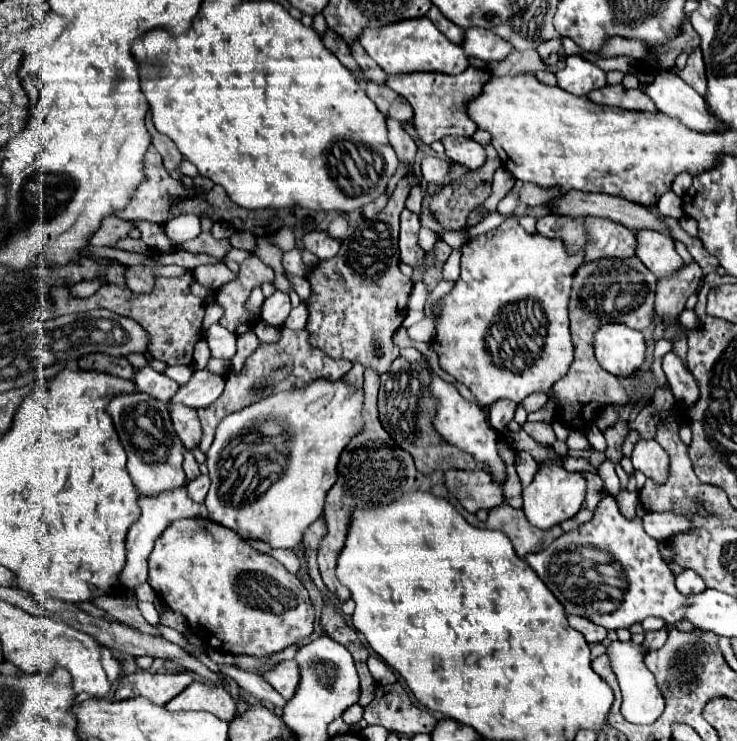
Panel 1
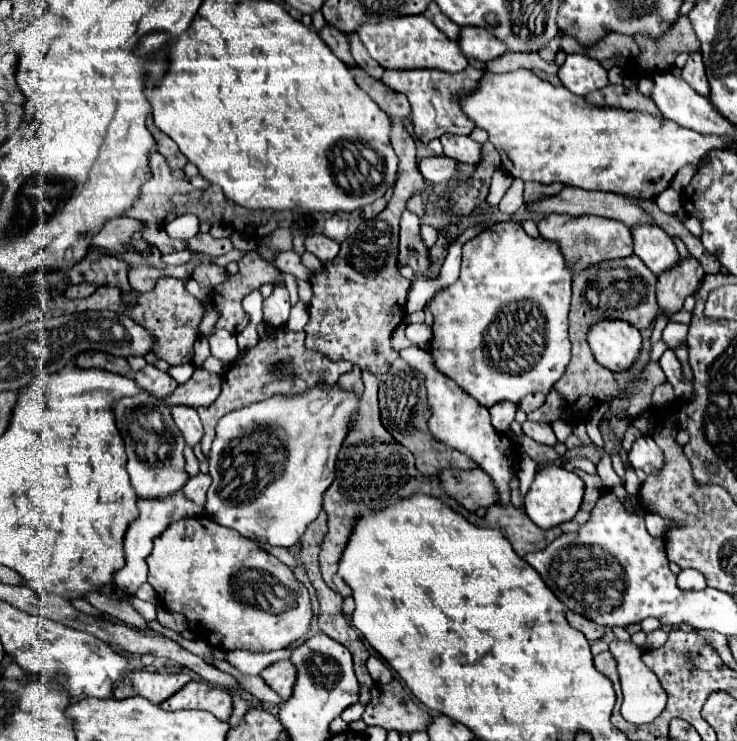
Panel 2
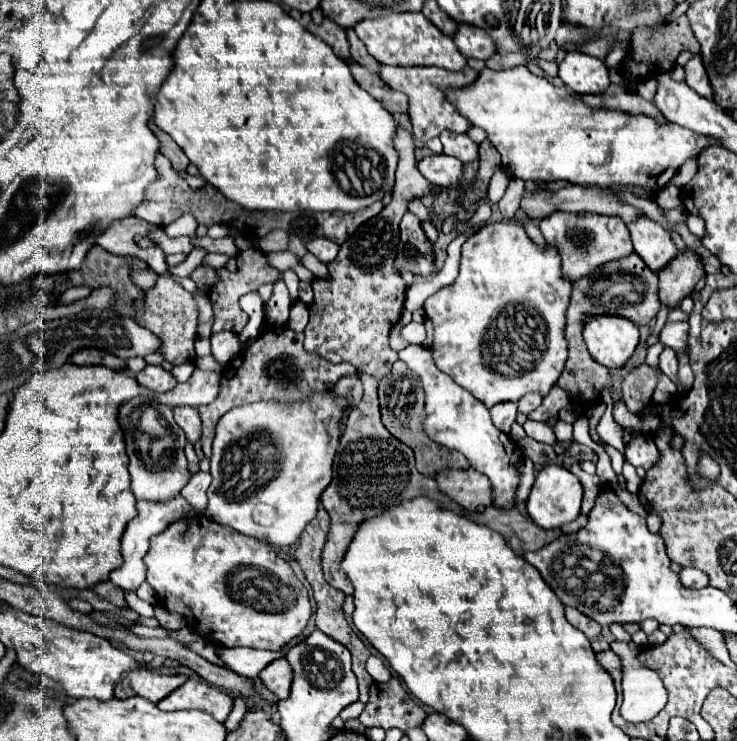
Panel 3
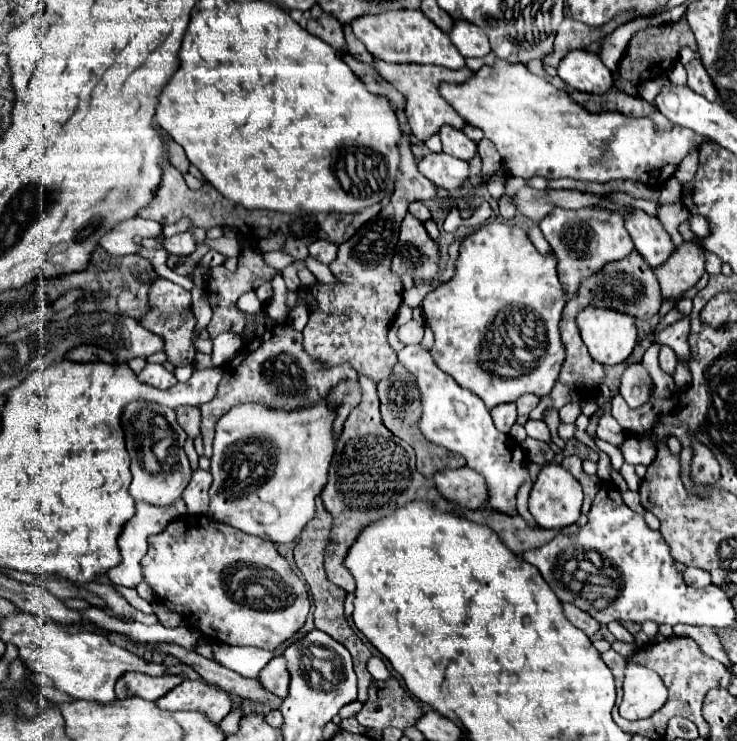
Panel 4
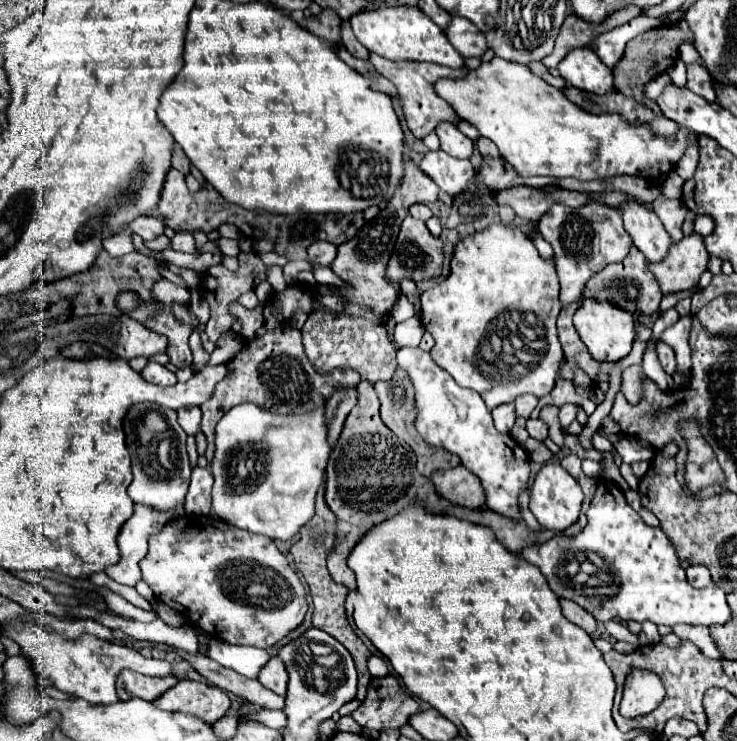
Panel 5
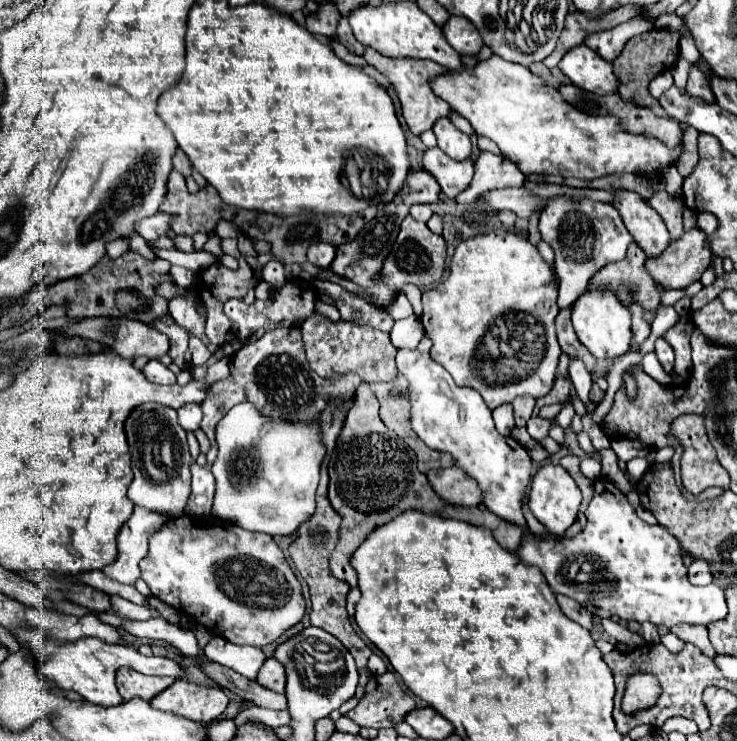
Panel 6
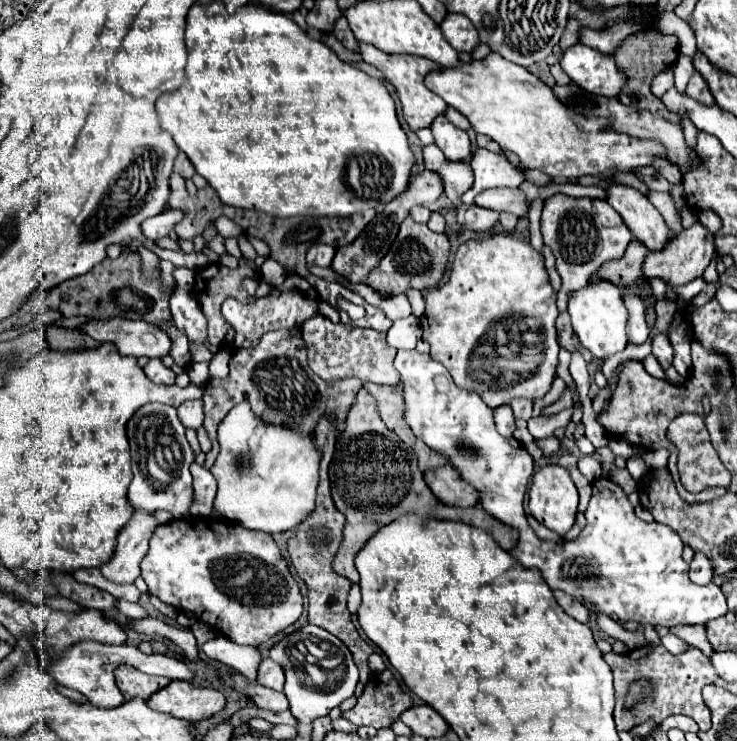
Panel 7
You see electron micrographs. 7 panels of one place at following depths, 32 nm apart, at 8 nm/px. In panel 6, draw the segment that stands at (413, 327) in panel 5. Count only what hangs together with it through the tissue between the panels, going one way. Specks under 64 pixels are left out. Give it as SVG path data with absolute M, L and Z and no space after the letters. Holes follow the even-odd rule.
M410 316L404 320L396 320L390 330L390 342L400 348L416 348L424 336L424 328L418 316Z

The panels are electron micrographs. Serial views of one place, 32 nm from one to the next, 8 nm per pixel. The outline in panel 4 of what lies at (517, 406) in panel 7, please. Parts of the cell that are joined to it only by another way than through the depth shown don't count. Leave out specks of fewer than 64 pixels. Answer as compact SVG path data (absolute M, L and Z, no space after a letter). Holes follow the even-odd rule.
M526 394L526 396L518 398L518 400L516 400L518 414L520 414L520 416L528 416L528 414L538 406L538 402L540 402L540 398L538 398L538 396L532 396L532 394Z

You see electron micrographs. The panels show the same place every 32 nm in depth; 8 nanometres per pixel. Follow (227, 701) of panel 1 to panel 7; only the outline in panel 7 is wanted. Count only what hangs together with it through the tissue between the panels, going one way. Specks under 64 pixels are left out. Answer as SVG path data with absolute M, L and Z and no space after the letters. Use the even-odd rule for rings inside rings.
M172 680L162 690L154 692L146 704L158 712L172 714L182 720L202 720L224 708L224 696L214 688L198 688L182 680Z

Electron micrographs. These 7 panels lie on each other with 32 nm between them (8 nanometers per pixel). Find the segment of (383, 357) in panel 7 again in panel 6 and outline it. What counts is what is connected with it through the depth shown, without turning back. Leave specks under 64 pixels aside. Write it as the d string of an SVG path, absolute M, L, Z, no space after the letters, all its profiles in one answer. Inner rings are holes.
M308 318L304 322L302 338L310 368L322 378L334 378L338 374L358 374L364 382L394 382L398 370L394 366L396 348L390 344L386 332L370 326L358 326L354 322L332 322L328 318Z

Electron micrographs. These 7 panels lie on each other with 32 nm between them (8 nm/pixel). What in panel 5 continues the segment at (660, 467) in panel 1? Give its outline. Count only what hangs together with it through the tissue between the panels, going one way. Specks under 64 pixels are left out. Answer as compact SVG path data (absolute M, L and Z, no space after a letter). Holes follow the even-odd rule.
M622 438L614 442L614 448L626 464L634 460L650 460L654 454L654 448L646 440L640 440L640 438Z

